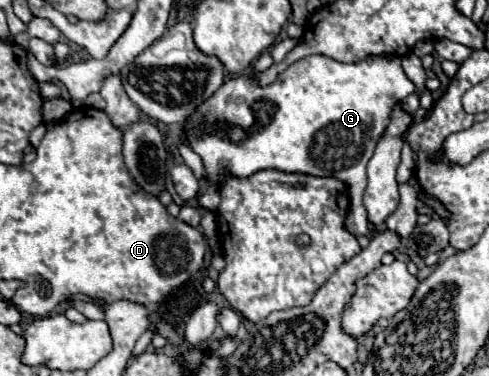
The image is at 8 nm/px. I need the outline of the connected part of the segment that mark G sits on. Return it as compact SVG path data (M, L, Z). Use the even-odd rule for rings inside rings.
M311 55L287 67L271 85L265 87L259 85L259 79L253 75L253 71L229 77L207 101L203 101L203 105L199 105L199 109L195 109L195 113L191 113L191 117L187 117L183 123L183 137L189 147L203 159L207 177L215 185L223 183L229 175L245 179L261 169L305 173L315 177L337 177L349 187L351 193L351 207L345 219L347 231L355 237L369 235L371 227L363 205L363 191L367 185L365 167L389 123L393 105L411 93L421 93L421 107L431 109L431 91L421 91L407 79L399 57L379 55L349 65L323 55Z

